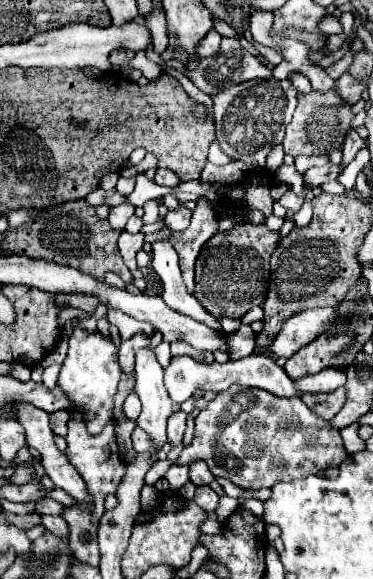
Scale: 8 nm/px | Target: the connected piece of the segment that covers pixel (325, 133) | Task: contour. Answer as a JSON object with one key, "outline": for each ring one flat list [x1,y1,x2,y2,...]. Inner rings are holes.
{"outline":[[334,88,330,92,298,94,298,106,292,122,286,126,286,136,282,142,284,152,290,156,298,156,300,148,304,148,302,152,306,152,306,148,322,148,322,152,340,150,348,130,352,130,352,120,354,120,352,106,346,104]]}

